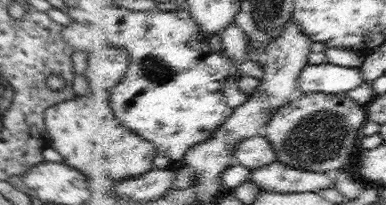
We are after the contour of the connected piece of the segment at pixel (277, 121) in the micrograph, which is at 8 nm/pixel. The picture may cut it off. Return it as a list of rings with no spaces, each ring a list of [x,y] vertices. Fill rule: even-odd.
[[[324,92],[303,93],[274,113],[265,133],[282,163],[307,171],[343,171],[345,167],[351,167],[355,137],[359,139],[359,135],[363,135],[362,130],[369,119],[367,112],[368,105],[356,103],[351,97]]]

